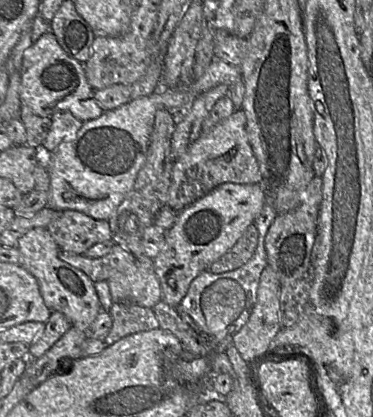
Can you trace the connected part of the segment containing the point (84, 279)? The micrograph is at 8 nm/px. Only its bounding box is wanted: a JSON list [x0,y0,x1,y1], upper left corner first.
[16,228,102,332]

